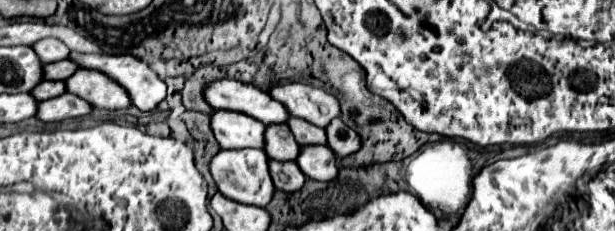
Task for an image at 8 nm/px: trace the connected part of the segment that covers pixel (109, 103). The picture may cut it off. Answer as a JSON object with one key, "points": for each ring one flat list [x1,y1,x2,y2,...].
{"points":[[81,68,65,82,67,82,67,92,87,98,87,102,91,102,95,108,123,110,131,106,127,90,99,70]]}

